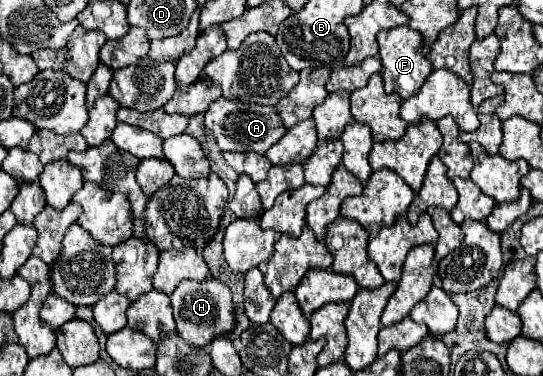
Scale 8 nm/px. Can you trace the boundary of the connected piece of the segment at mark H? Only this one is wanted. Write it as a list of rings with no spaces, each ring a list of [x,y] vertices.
[[[206,278],[202,282],[182,280],[178,288],[172,292],[174,320],[176,332],[192,346],[206,346],[216,336],[226,336],[234,328],[234,308],[232,308],[232,292],[226,284],[216,278]]]

